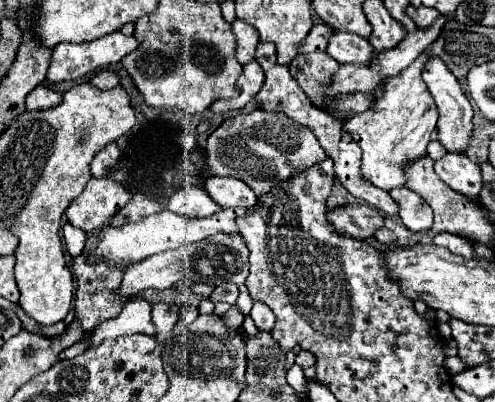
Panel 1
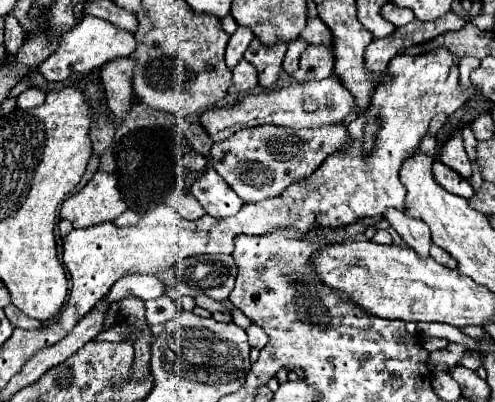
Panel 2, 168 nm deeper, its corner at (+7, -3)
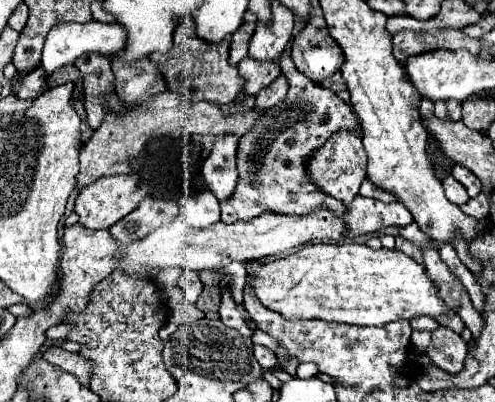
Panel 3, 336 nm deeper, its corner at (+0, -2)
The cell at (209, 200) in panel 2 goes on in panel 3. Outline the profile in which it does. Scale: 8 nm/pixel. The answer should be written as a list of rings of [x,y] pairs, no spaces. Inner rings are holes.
[[[223,135],[215,141],[209,157],[203,161],[203,179],[207,189],[219,199],[231,197],[237,185],[237,167],[235,167],[235,151],[237,151],[239,137],[237,135]]]

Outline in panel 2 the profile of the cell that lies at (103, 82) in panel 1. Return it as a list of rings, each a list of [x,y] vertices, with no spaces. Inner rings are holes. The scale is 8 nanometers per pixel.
[[[116,58],[102,68],[102,86],[108,108],[114,116],[124,118],[132,108],[132,58]]]

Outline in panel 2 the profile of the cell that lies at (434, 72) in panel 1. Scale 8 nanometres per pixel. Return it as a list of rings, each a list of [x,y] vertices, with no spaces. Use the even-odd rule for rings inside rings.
[[[454,134],[454,136],[450,136],[450,140],[446,140],[446,144],[440,148],[440,160],[446,166],[450,166],[452,170],[456,170],[460,176],[470,180],[472,170],[470,170],[470,162],[468,162],[468,156],[462,146],[460,134]]]

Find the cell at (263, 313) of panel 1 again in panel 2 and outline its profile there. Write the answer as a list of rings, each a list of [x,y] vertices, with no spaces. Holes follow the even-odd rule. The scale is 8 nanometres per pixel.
[[[250,324],[248,330],[246,330],[246,334],[248,334],[248,342],[250,342],[250,346],[264,348],[264,344],[268,342],[268,334],[266,334],[264,328],[260,328],[258,324]]]

